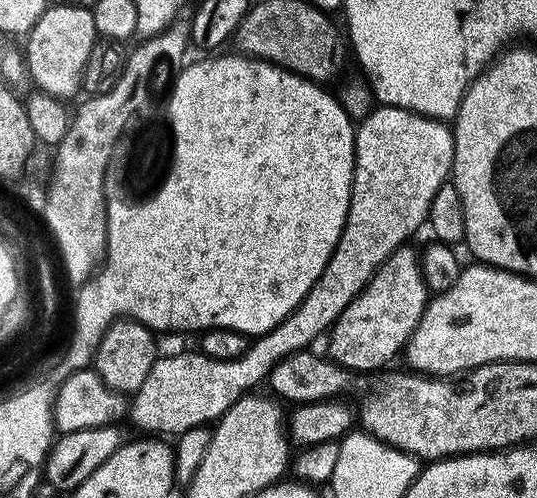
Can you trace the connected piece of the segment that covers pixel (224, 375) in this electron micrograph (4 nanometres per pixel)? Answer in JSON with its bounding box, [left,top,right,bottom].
[128,106,454,436]

